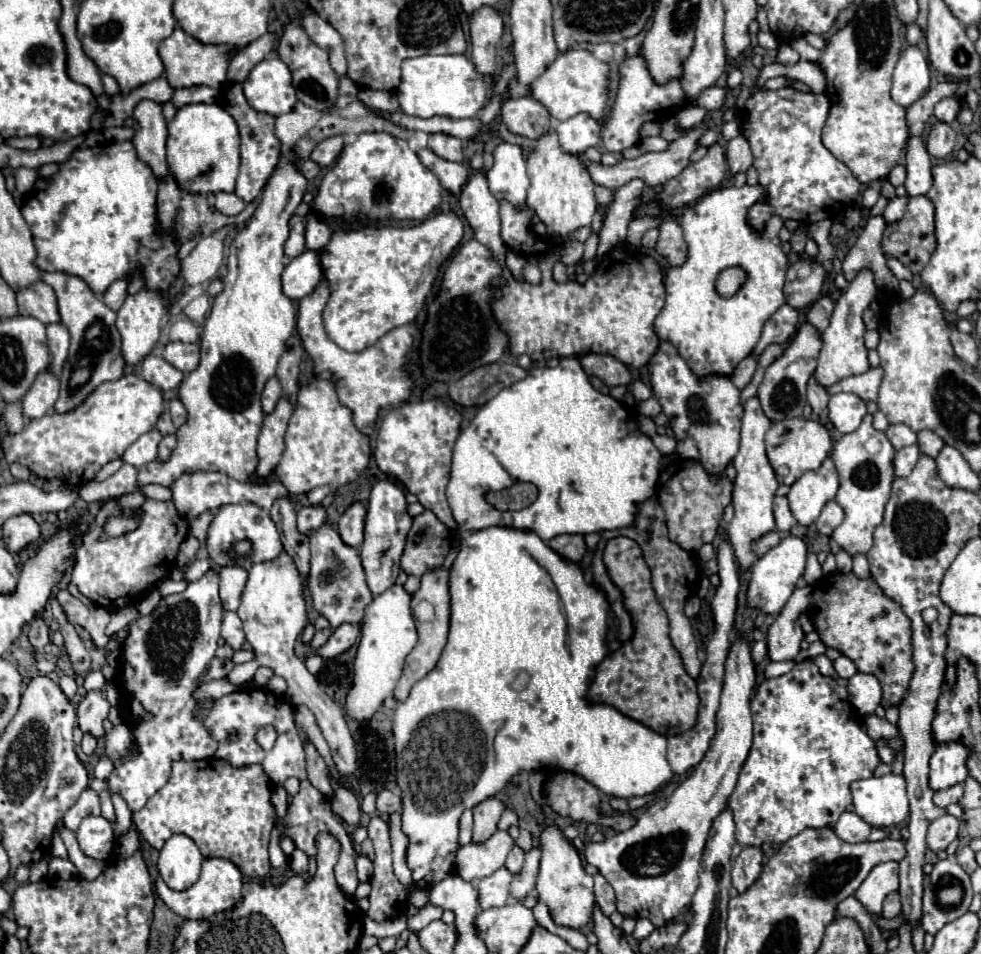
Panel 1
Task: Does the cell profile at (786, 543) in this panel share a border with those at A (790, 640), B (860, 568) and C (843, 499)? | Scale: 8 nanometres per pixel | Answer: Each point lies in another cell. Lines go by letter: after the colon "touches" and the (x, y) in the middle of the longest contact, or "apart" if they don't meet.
A: touches (785, 603)
B: apart
C: apart

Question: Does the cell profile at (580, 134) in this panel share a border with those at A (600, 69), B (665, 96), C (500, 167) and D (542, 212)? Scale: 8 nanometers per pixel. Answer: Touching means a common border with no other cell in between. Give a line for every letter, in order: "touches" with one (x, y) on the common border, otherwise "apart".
A: touches (589, 115)
B: touches (600, 133)
C: apart
D: touches (560, 145)

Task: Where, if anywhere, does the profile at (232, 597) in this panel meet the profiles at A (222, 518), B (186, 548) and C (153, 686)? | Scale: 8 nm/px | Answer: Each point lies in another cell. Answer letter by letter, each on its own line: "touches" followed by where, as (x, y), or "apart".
A: touches (233, 565)
B: apart
C: touches (218, 589)

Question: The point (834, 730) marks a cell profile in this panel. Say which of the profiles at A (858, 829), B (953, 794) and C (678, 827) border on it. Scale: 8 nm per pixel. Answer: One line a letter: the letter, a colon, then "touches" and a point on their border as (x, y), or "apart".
A: touches (840, 815)
B: apart
C: touches (749, 748)

